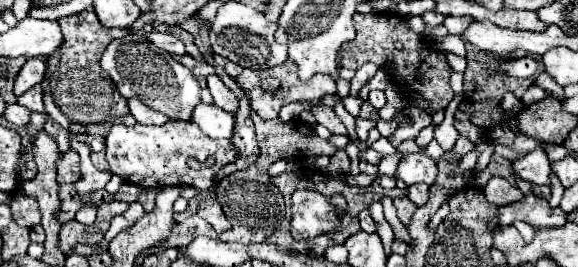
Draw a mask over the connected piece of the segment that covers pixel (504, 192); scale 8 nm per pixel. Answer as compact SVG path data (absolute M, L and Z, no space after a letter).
M491 178L483 188L483 194L495 206L507 206L525 198L525 194L519 188L511 186L505 178Z

